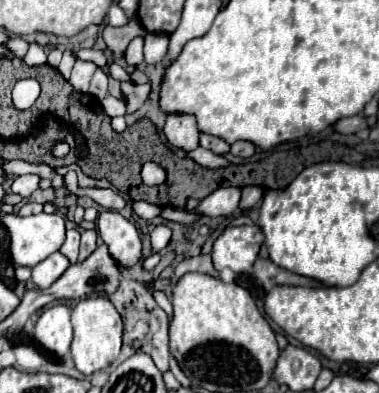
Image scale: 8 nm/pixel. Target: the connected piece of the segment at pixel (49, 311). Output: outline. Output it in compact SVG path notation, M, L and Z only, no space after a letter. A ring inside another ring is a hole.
M56 304L46 308L38 322L34 338L52 354L64 356L70 350L72 342L72 324L70 324L70 308L64 304Z

